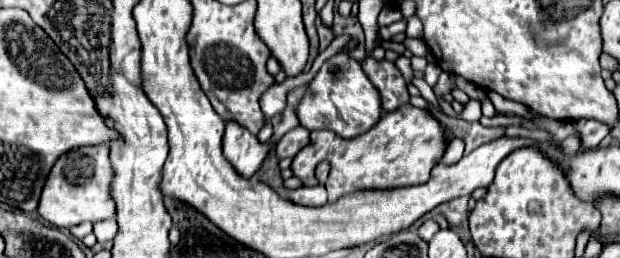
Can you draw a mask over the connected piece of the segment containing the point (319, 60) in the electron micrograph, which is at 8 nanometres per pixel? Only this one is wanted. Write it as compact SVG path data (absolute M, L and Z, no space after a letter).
M345 36L334 38L331 46L328 46L325 52L318 54L308 72L302 72L299 76L293 76L293 78L285 78L285 82L273 84L271 88L267 88L267 92L261 96L261 110L263 110L263 114L267 118L271 118L271 116L277 116L279 112L283 112L283 108L287 106L287 94L293 88L309 83L315 77L315 74L319 71L325 60L329 59L331 54L335 54L339 48L343 48L346 45L347 38Z

